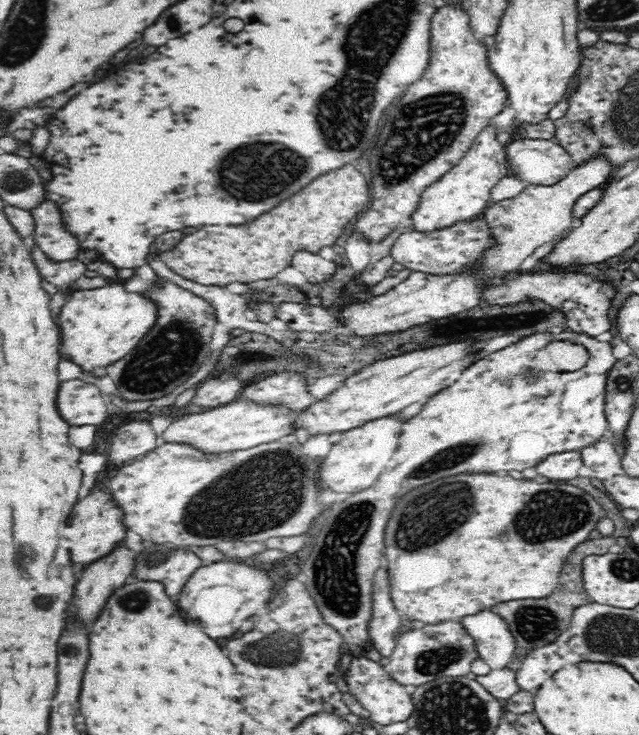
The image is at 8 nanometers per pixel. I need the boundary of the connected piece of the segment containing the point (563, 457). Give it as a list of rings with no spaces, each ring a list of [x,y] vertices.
[[[580,450],[551,454],[537,464],[538,472],[552,480],[570,480],[576,478],[583,462]]]

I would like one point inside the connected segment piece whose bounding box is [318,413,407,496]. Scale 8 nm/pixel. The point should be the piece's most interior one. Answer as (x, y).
(353, 464)

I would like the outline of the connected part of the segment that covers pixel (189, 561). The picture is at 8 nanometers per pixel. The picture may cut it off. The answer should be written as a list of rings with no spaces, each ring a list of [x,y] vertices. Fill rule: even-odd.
[[[151,542],[150,544],[145,543],[145,547],[141,550],[140,556],[136,560],[134,574],[138,579],[162,581],[166,586],[166,592],[172,596],[172,594],[180,592],[184,588],[184,584],[188,582],[188,578],[192,576],[192,572],[204,564],[206,562],[200,559],[198,553],[194,553],[190,547],[176,547],[168,543],[158,544]]]

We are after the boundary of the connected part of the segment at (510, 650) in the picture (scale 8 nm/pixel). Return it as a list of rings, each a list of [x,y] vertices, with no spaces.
[[[480,612],[474,616],[466,616],[460,620],[462,627],[465,627],[466,633],[473,639],[473,643],[480,658],[490,667],[491,670],[502,669],[508,663],[515,659],[515,640],[510,636],[506,622],[494,614],[494,612]]]

